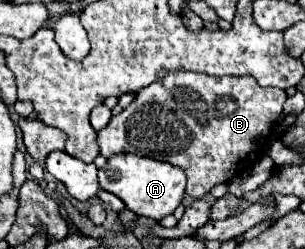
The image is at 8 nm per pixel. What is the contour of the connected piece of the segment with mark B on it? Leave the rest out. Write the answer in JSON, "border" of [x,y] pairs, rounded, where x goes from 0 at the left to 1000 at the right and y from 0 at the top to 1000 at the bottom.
{"border":[[[551,285],[531,317],[466,349],[439,406],[321,534],[315,566],[341,631],[380,614],[439,614],[544,647],[603,679],[616,711],[610,775],[636,799],[669,791],[702,743],[774,711],[780,671],[813,639],[833,655],[866,614],[892,550],[892,494],[918,462],[938,406],[938,365],[898,349],[852,349],[826,309],[695,309],[643,285]]]}

